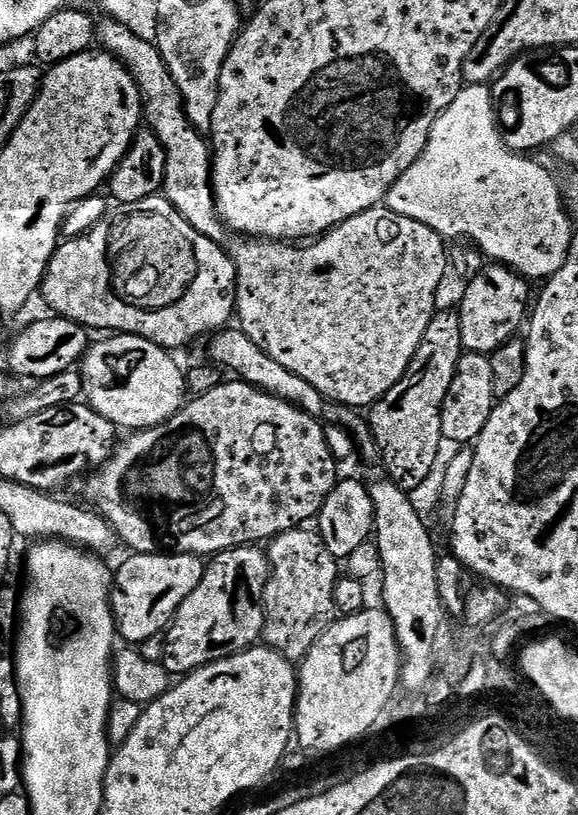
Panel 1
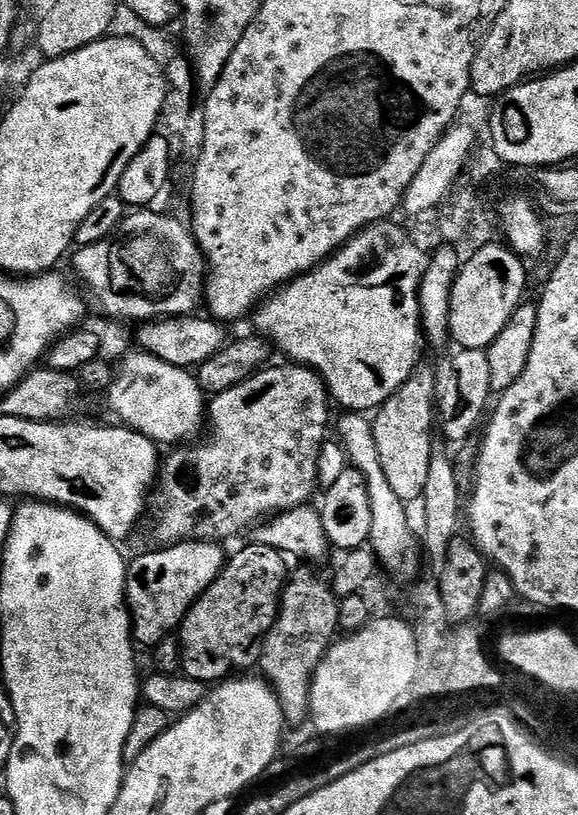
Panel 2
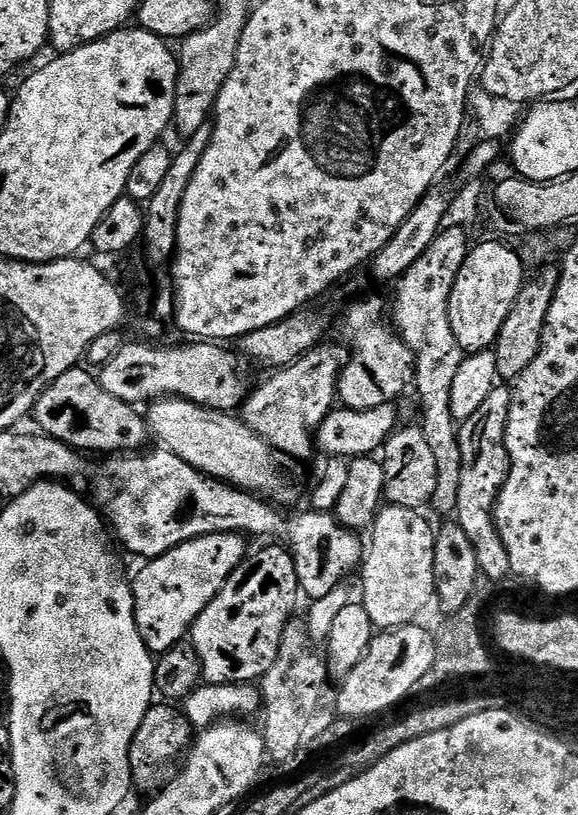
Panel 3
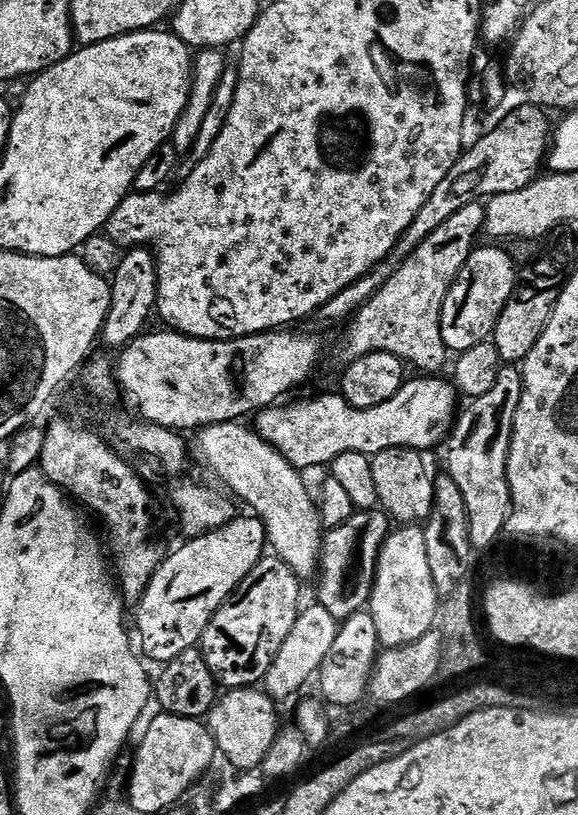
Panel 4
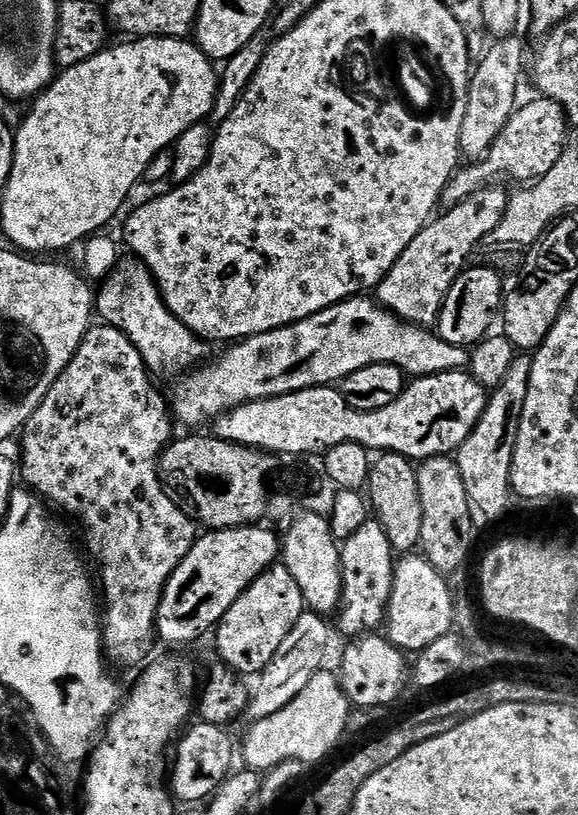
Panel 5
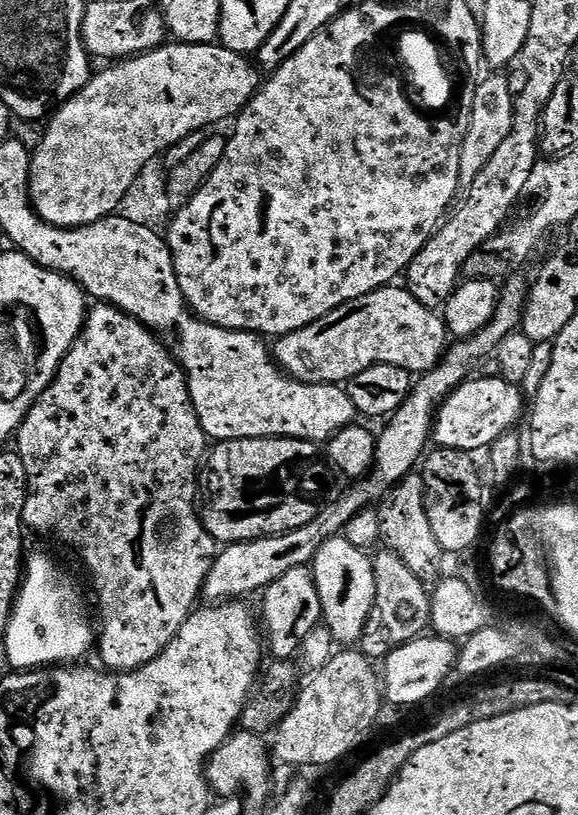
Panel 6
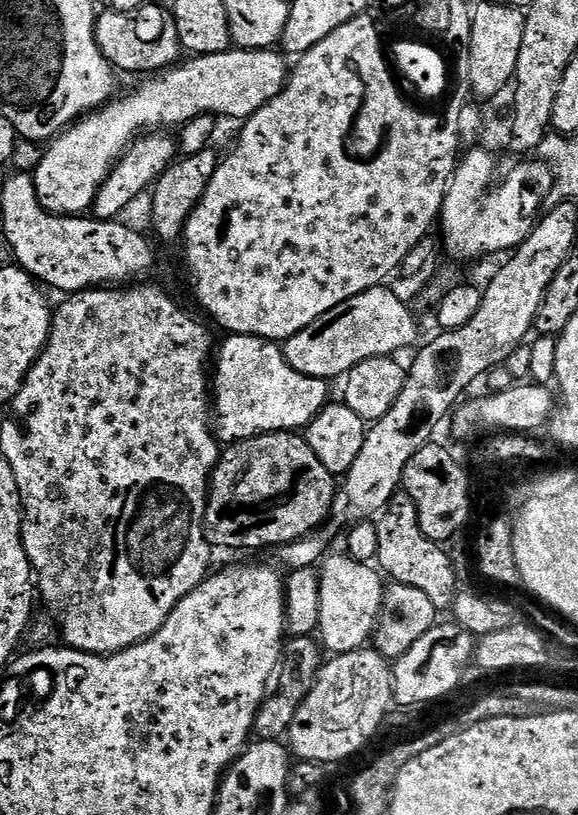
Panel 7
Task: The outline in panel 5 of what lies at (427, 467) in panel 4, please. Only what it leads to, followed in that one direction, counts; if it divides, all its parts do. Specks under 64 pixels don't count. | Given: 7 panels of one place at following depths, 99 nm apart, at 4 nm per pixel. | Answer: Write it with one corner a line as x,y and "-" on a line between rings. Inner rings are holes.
397,452
377,455
372,472
368,475
366,496
375,519
384,527
395,551
400,554
411,553
419,545
422,534
422,502
413,461
406,456
399,456

